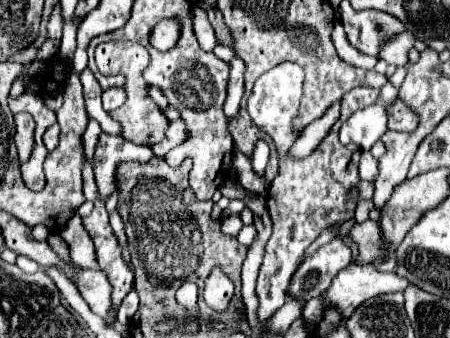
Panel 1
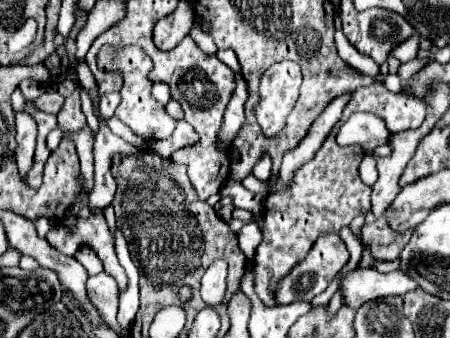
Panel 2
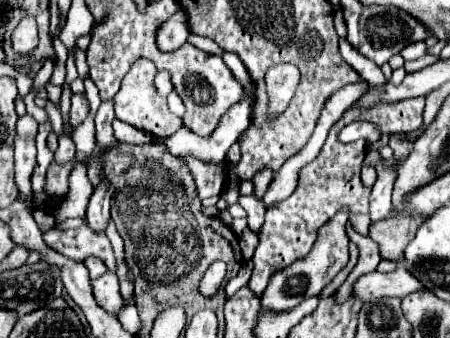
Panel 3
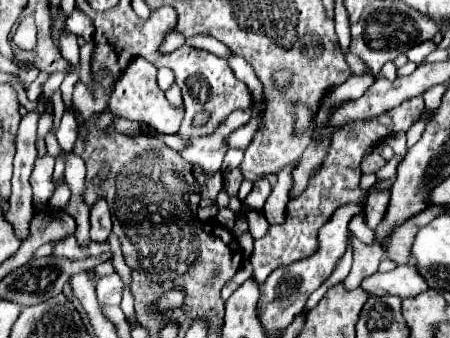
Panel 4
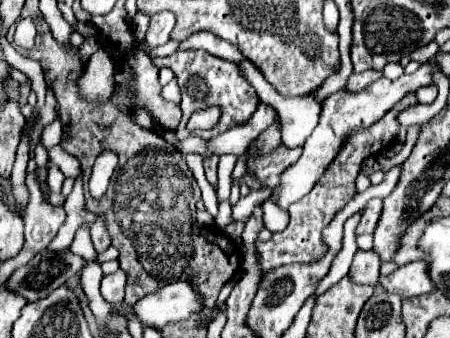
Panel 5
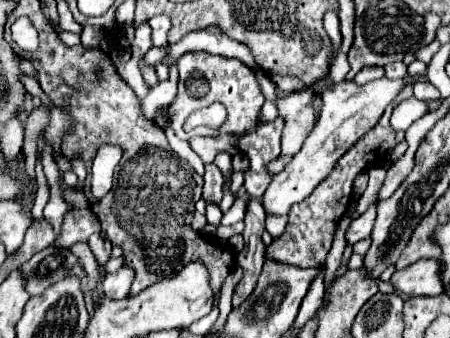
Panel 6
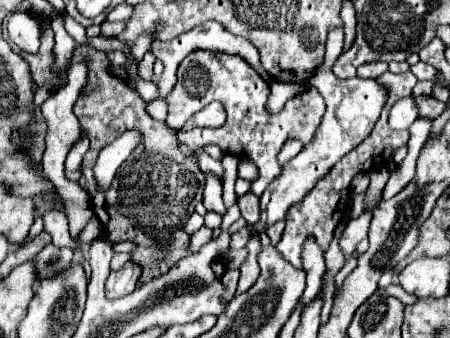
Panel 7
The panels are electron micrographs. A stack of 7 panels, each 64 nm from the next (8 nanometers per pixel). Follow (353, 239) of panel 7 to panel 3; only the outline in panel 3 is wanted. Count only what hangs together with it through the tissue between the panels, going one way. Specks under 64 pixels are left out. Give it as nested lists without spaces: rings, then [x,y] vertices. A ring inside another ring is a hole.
[[[386,162],[378,164],[376,172],[378,172],[378,180],[372,186],[370,212],[368,212],[372,224],[390,216],[390,208],[392,208],[390,196],[392,196],[392,186],[394,186],[394,178],[396,178],[396,170]]]

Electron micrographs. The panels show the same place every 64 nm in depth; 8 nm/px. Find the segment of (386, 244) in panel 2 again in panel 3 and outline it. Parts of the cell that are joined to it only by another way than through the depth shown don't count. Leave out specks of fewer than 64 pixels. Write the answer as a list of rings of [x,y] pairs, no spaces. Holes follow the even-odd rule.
[[[422,214],[390,216],[386,220],[380,220],[380,224],[370,226],[370,238],[380,246],[382,258],[402,262],[406,246],[410,244],[420,224],[424,224],[426,220],[428,216],[422,216]]]

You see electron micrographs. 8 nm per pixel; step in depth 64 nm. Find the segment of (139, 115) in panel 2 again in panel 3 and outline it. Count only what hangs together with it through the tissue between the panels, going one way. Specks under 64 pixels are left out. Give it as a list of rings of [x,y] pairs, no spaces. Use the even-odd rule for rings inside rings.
[[[138,58],[122,78],[120,90],[113,97],[114,112],[116,118],[126,120],[128,124],[132,124],[140,130],[152,132],[158,138],[168,138],[182,128],[182,118],[168,110],[166,98],[158,96],[156,86],[154,86],[154,76],[156,76],[156,66],[150,60]]]

